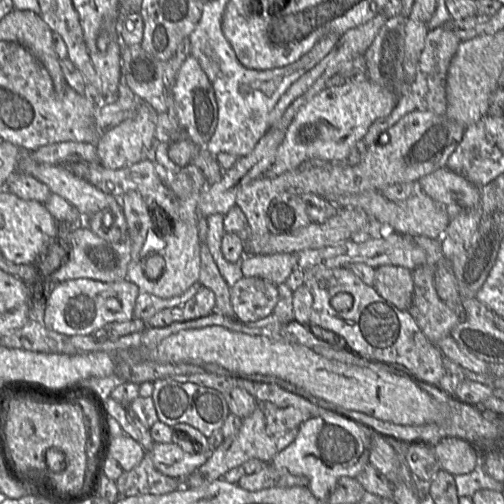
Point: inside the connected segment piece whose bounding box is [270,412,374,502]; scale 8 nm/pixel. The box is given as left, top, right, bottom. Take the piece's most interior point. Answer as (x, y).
(330, 446)

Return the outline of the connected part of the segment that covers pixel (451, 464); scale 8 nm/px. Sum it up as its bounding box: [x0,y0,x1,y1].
[433,438,478,475]

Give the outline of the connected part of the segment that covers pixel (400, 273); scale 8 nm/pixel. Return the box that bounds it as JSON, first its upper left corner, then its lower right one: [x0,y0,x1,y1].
[374,265,413,311]

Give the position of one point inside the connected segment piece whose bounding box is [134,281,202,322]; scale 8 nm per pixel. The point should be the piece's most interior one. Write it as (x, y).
(147, 305)

